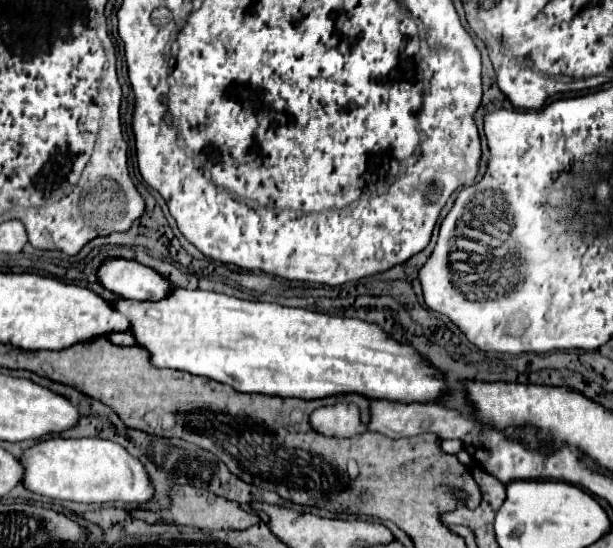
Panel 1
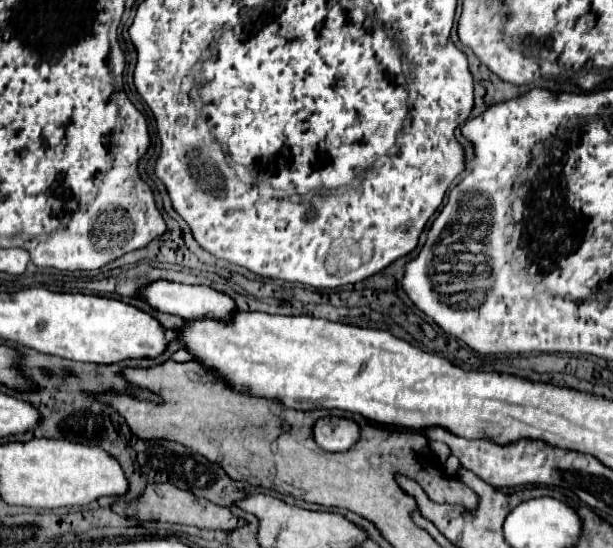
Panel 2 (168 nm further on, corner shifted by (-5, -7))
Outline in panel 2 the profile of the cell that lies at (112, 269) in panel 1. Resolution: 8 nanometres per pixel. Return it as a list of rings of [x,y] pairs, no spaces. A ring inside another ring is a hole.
[[[153,281],[151,285],[143,285],[137,291],[137,297],[145,303],[149,303],[153,309],[161,313],[171,313],[181,319],[225,319],[227,313],[235,311],[235,303],[231,297],[227,297],[221,291],[215,291],[211,287],[193,287],[193,285],[183,285],[183,283],[171,283],[171,281]]]

